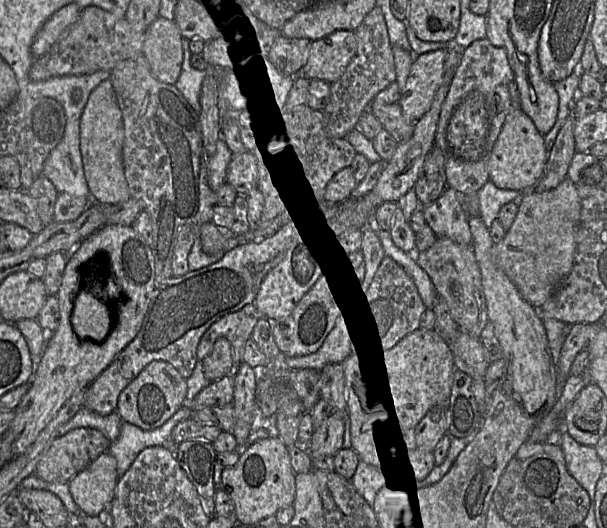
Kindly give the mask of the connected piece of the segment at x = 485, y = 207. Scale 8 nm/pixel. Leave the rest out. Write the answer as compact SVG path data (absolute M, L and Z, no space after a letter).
M489 179L486 184L477 191L480 217L487 228L489 228L493 220L498 217L500 208L504 204L510 201L519 201L523 193L525 192L497 188Z

